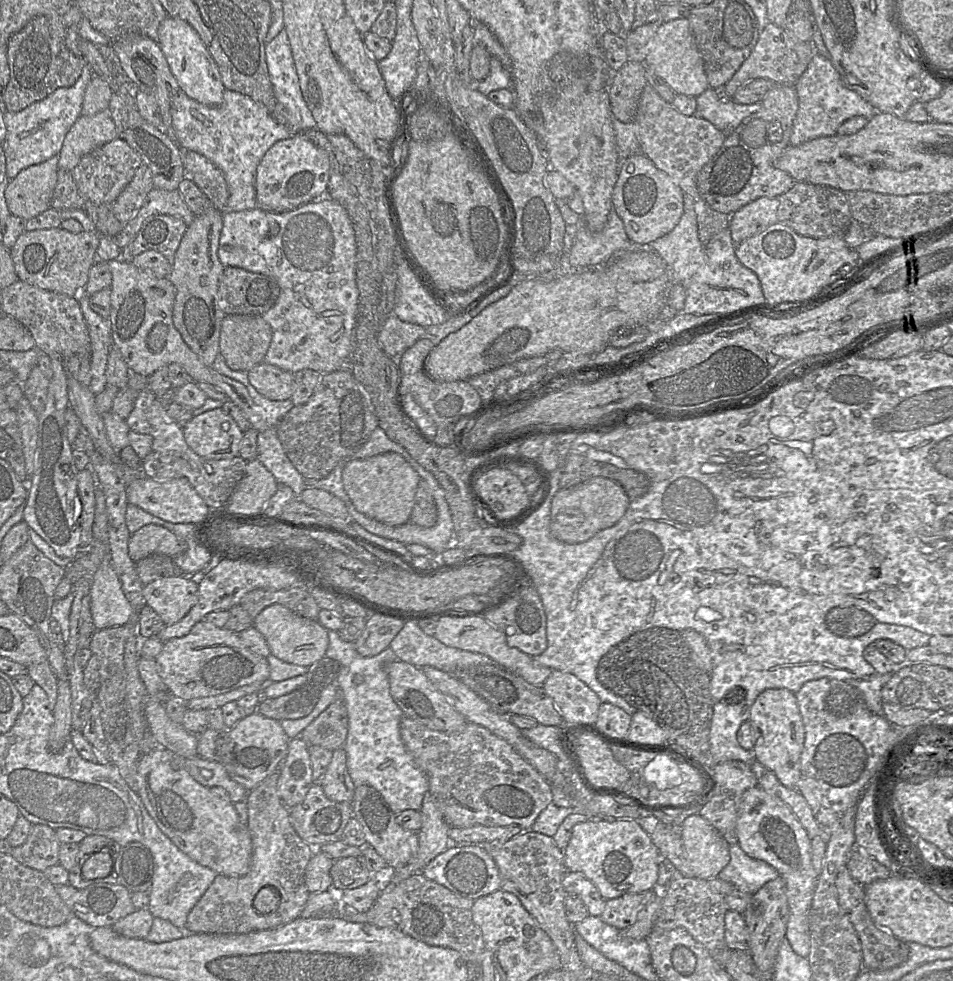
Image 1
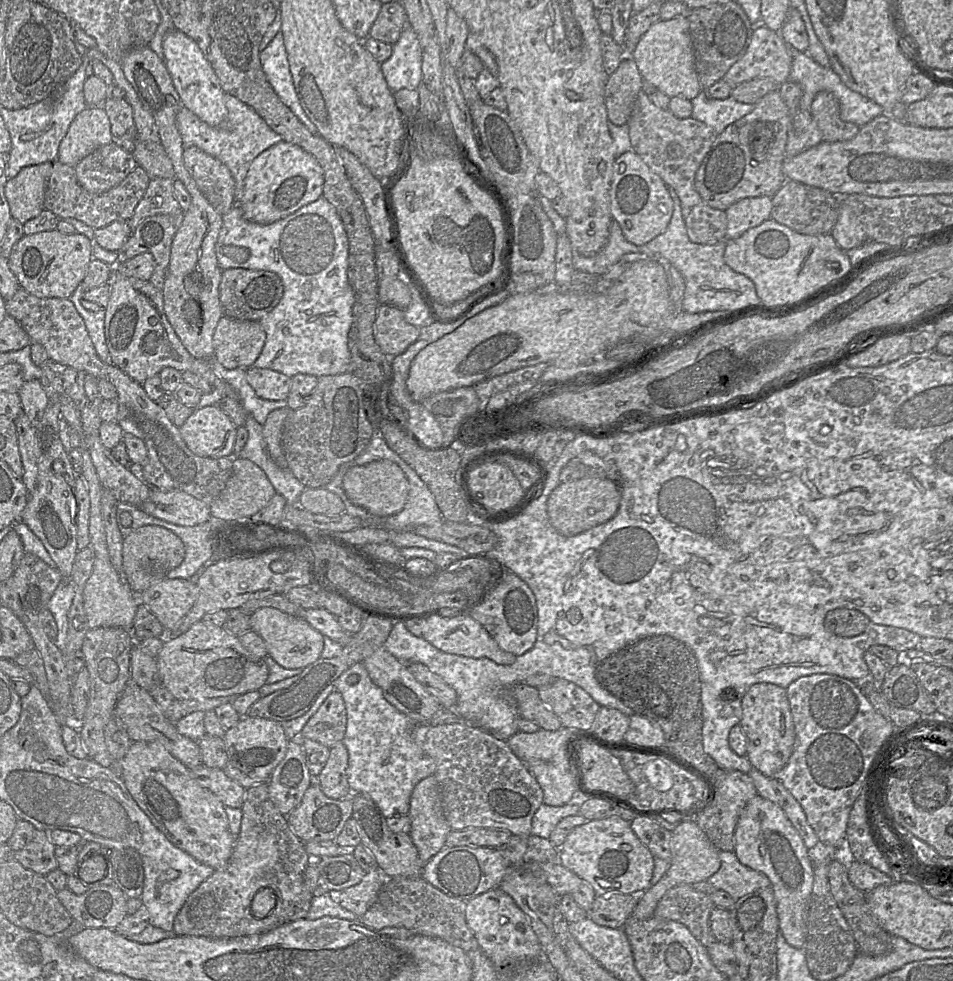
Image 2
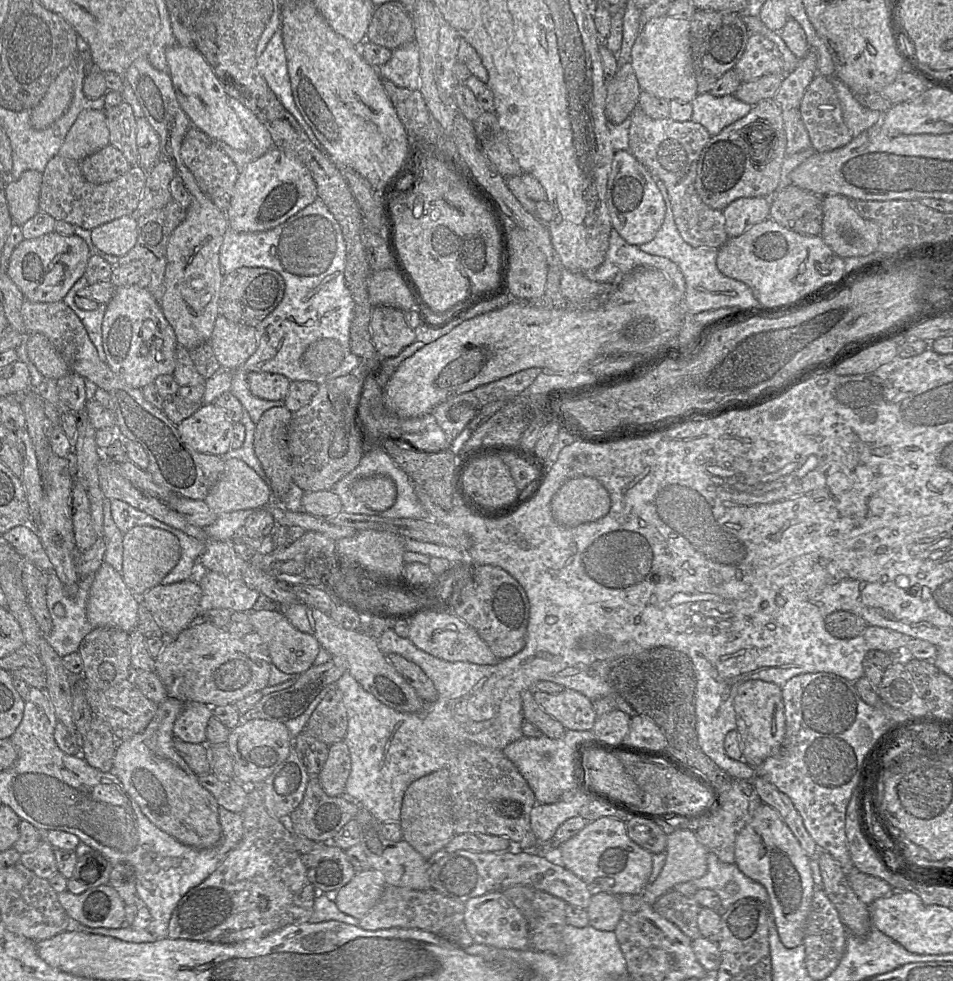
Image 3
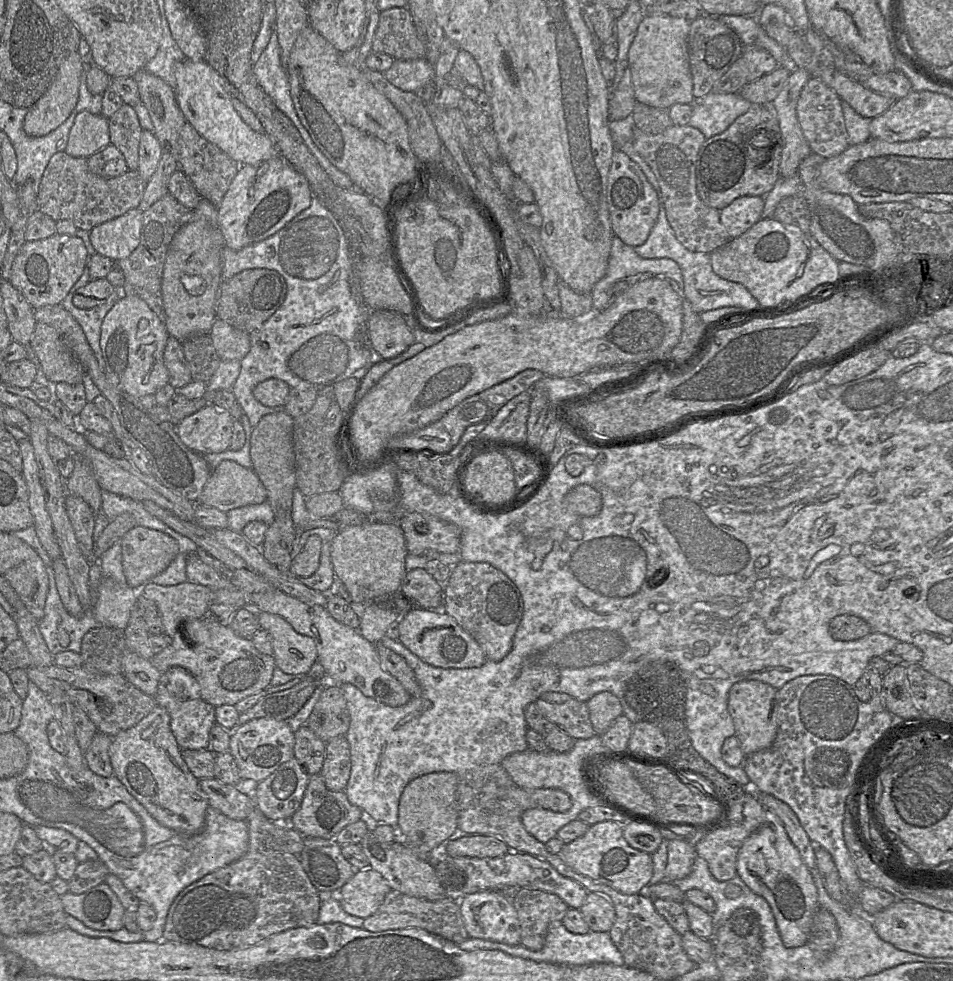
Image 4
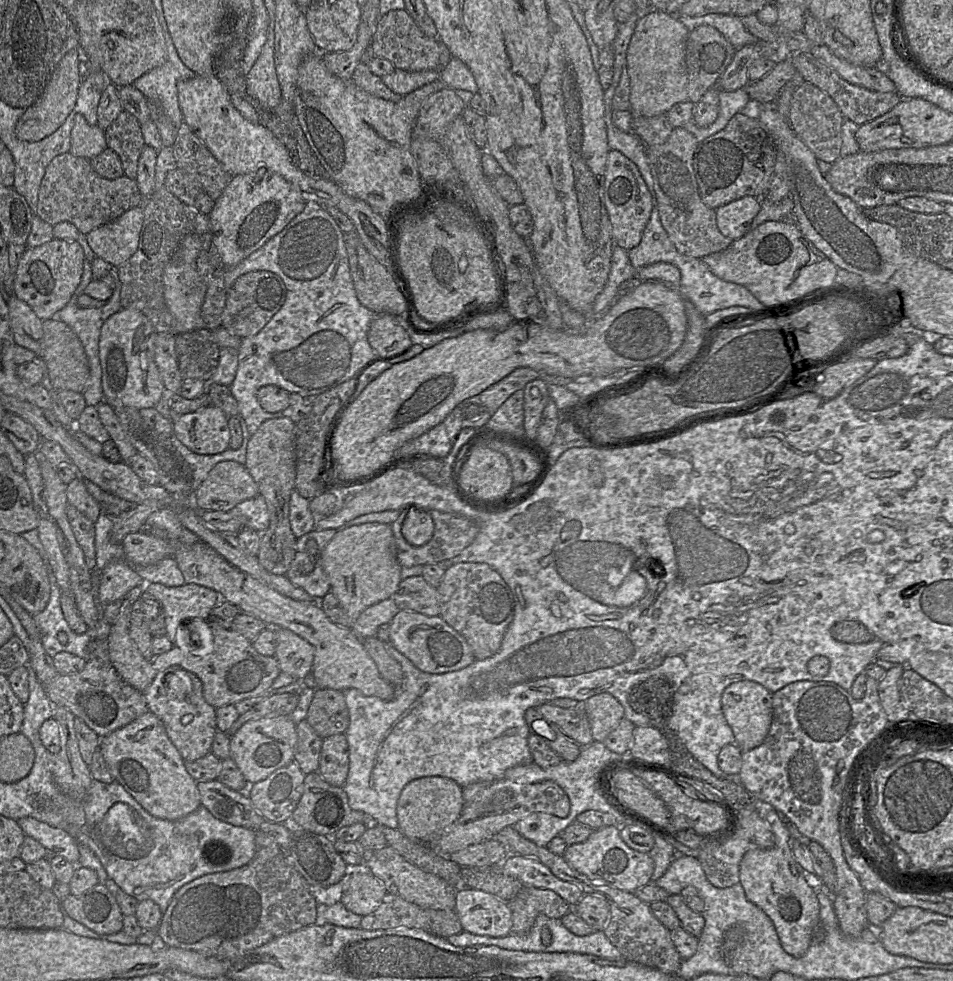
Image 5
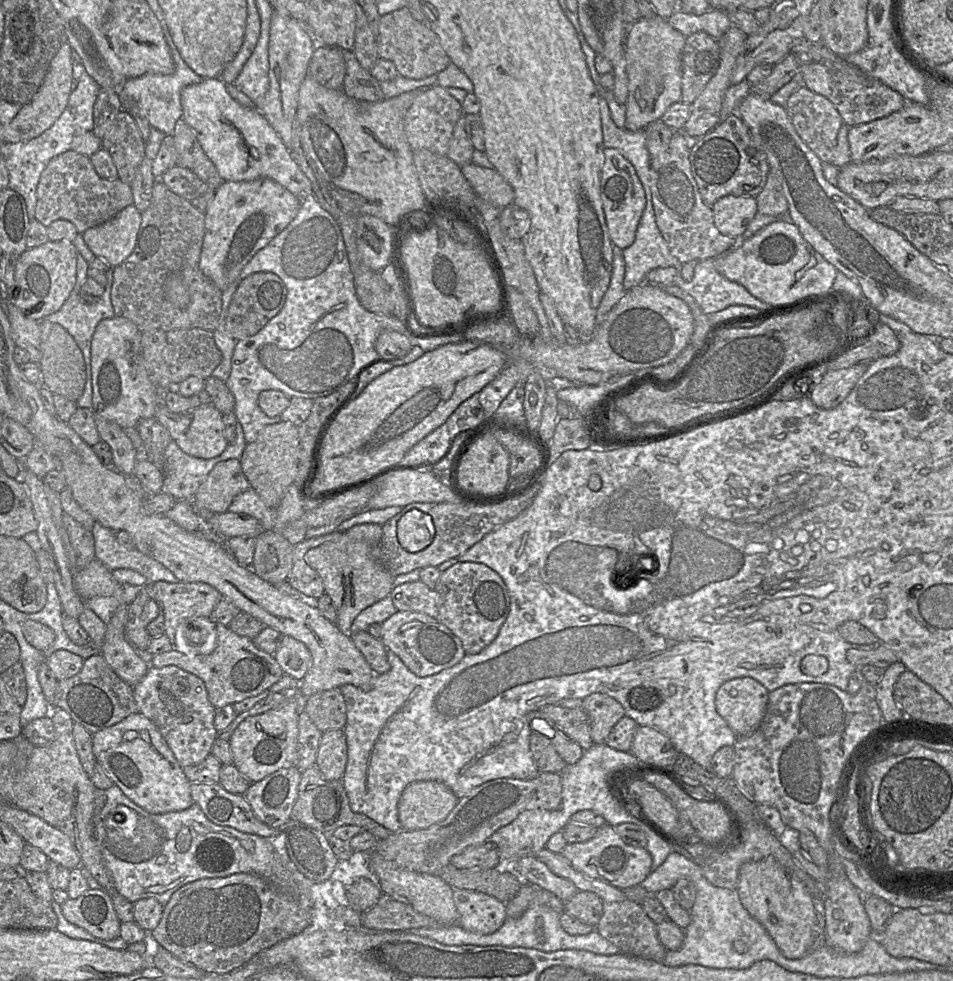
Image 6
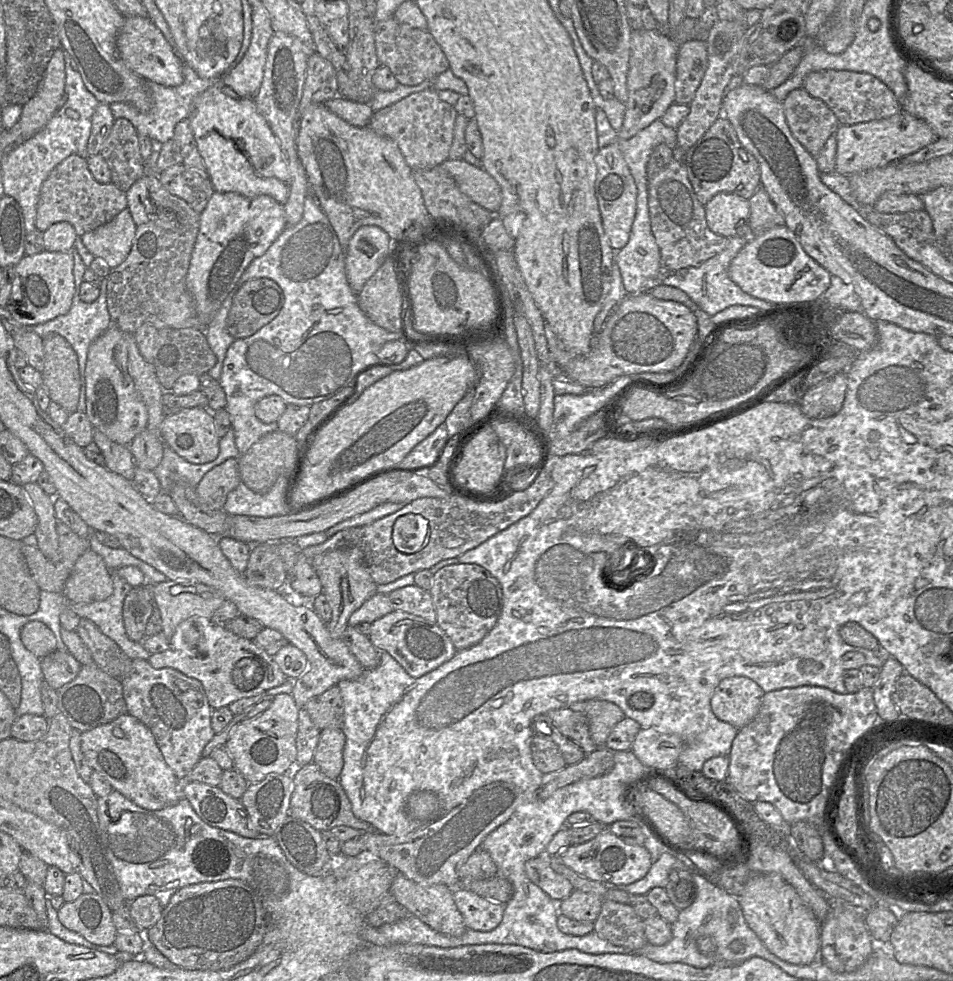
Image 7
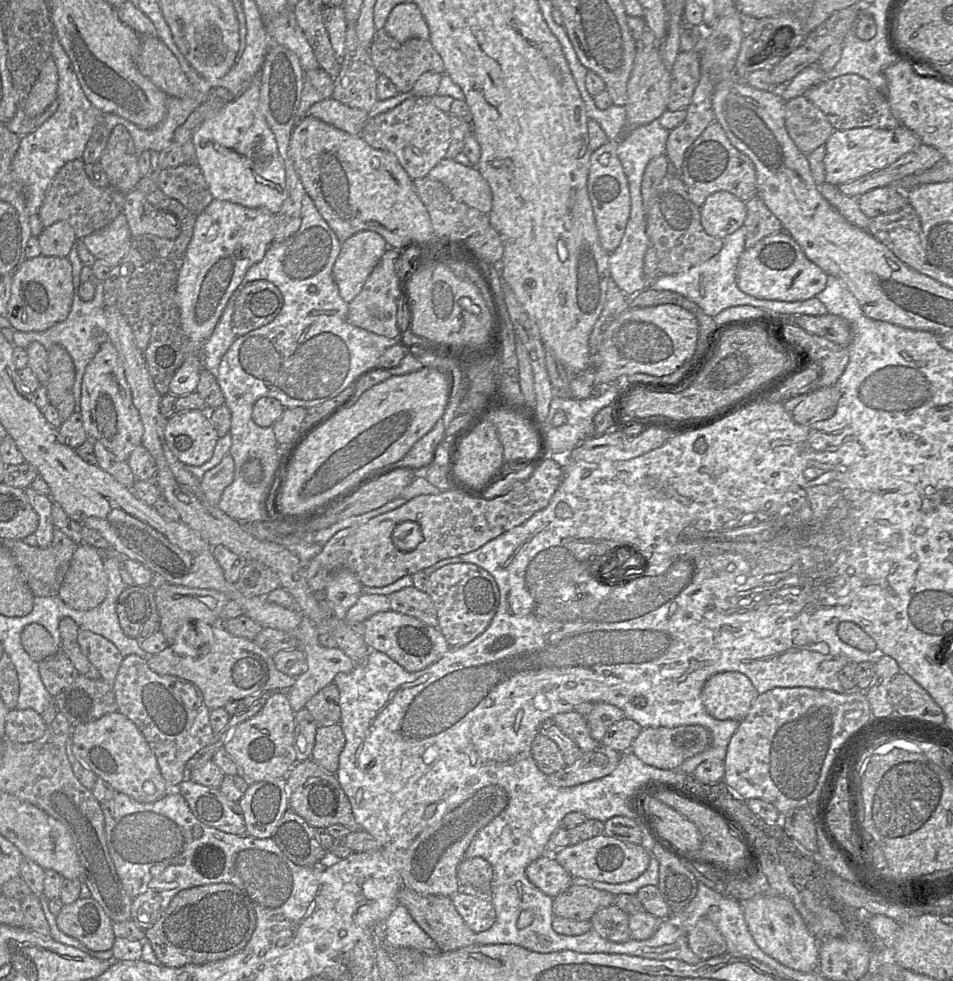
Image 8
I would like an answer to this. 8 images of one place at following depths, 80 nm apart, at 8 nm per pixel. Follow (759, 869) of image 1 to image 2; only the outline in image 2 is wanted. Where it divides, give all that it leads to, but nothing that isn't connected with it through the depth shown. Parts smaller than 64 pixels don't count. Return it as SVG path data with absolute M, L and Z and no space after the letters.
M719 851L720 867L706 882L727 892L735 901L770 886L765 874L741 864L733 851Z

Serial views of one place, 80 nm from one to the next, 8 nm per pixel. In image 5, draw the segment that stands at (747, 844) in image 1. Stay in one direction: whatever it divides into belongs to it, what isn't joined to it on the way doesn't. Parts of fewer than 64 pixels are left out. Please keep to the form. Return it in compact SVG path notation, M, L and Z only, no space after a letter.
M764 807L764 818L771 826L774 845L770 849L748 850L743 855L739 883L746 898L772 920L785 952L793 957L801 957L810 947L819 926L819 878L807 875L794 859L787 822L783 816L772 807Z

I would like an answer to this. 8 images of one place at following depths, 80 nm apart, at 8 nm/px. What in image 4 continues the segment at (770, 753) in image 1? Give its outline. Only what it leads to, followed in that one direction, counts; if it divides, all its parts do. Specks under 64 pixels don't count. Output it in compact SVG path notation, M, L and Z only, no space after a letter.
M742 680L728 692L728 711L733 720L735 736L745 756L768 748L777 733L777 690L759 680Z

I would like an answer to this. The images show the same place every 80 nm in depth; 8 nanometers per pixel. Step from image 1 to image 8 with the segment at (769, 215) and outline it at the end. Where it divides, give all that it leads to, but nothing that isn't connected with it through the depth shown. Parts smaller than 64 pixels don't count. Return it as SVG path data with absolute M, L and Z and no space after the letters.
M719 191L707 197L700 213L705 232L723 240L744 226L747 209L745 202L729 192Z

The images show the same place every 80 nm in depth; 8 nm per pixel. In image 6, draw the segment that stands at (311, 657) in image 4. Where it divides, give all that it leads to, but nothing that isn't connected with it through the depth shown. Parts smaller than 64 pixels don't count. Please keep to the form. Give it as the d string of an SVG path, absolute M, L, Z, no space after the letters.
M282 636L274 658L285 675L300 681L306 675L311 665L311 654L300 641Z

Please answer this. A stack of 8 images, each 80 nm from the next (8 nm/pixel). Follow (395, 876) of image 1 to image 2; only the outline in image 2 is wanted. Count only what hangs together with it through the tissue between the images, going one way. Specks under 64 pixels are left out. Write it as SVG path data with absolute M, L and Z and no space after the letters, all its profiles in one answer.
M435 775L424 778L413 789L408 816L411 820L409 835L421 862L426 864L446 847L447 837L452 832L443 812Z

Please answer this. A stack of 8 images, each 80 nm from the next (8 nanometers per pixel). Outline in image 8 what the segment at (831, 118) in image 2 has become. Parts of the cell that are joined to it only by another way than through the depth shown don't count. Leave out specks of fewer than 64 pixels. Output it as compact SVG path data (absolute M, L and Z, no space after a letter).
M806 95L786 102L785 126L797 148L806 156L825 145L835 131L826 115Z

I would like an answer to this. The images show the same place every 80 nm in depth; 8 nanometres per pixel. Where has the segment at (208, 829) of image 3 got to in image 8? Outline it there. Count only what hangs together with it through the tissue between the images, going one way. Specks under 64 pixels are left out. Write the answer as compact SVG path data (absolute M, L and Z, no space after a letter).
M120 712L73 726L72 751L76 759L116 791L140 803L158 801L170 793L161 775L156 757L137 726Z

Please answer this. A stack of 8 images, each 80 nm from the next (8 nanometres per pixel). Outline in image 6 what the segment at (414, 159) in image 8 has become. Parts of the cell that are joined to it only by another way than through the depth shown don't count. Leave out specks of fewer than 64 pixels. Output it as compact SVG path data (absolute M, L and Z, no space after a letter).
M434 85L419 93L404 117L404 132L411 149L413 151L427 149L435 154L446 156L456 122L463 114L461 103L450 95L446 88Z

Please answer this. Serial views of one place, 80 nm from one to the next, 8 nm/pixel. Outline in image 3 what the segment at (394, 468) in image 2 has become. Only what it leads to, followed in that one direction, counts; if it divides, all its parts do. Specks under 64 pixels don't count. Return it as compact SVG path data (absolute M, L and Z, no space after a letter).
M373 476L355 481L352 485L352 493L357 500L369 508L384 511L395 503L397 490L390 478Z

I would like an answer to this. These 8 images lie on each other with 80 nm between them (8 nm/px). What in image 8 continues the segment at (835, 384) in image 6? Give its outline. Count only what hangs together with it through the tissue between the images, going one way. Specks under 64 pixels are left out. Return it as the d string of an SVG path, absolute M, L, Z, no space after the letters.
M836 386L817 388L806 394L805 399L791 412L794 422L800 425L811 425L831 418L837 408L841 392Z

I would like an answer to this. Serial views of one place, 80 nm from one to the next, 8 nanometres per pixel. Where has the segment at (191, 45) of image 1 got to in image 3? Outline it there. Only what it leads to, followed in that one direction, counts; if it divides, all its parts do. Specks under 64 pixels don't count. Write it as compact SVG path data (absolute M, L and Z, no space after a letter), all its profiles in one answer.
M175 44L166 49L165 56L177 100L192 126L212 140L222 141L237 150L247 150L251 144L251 137L229 106L228 95L201 53L195 47Z

